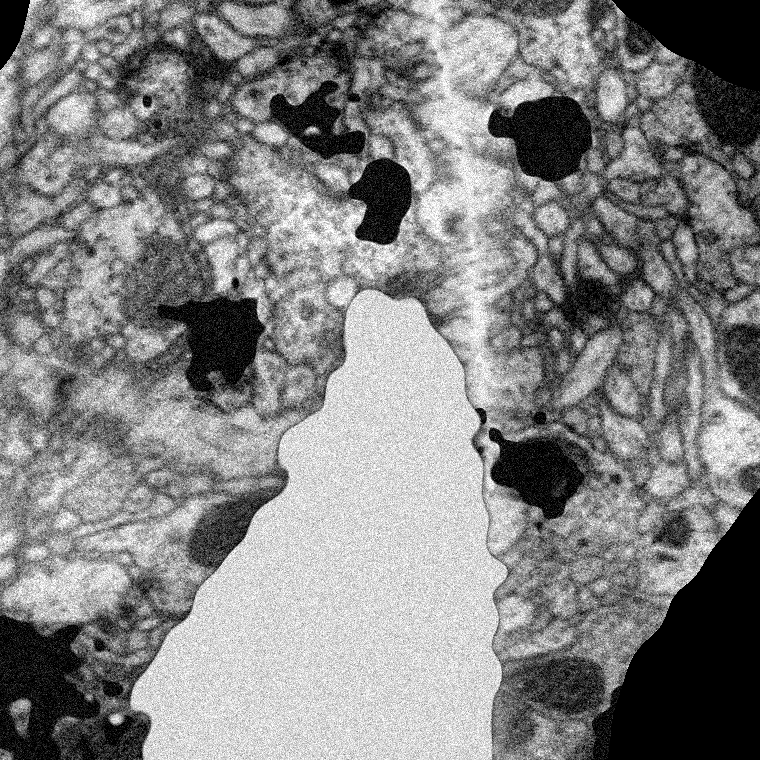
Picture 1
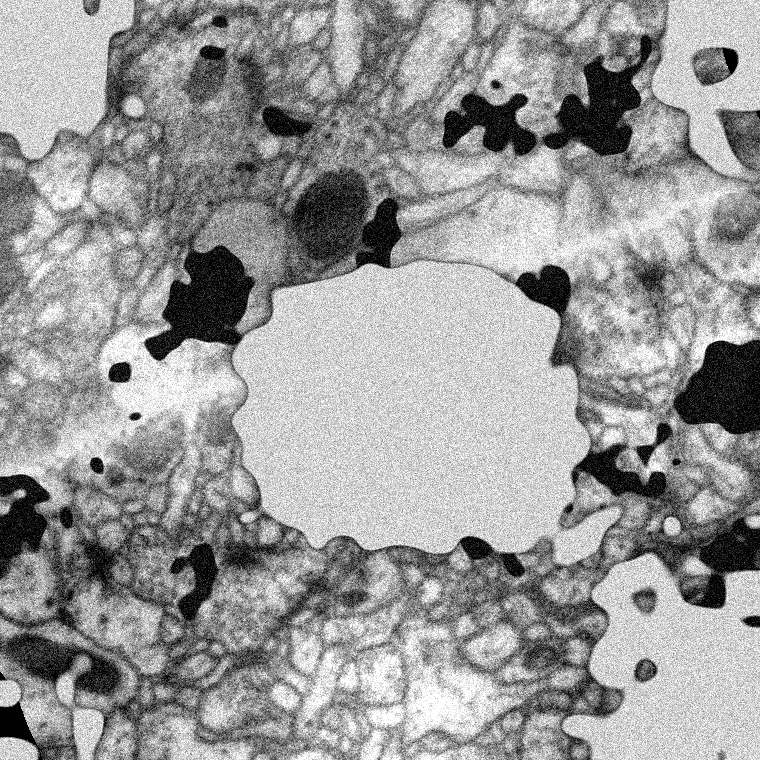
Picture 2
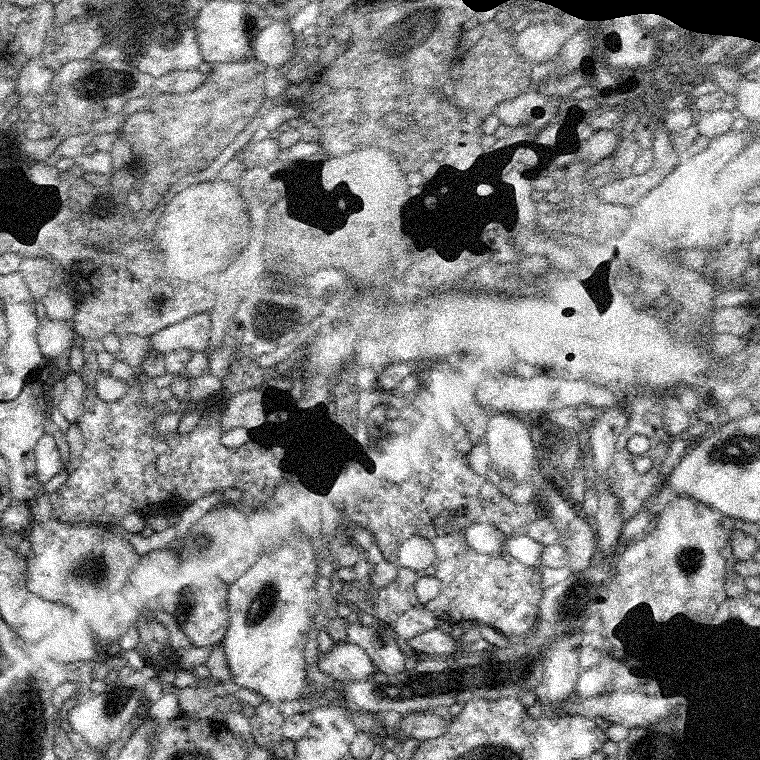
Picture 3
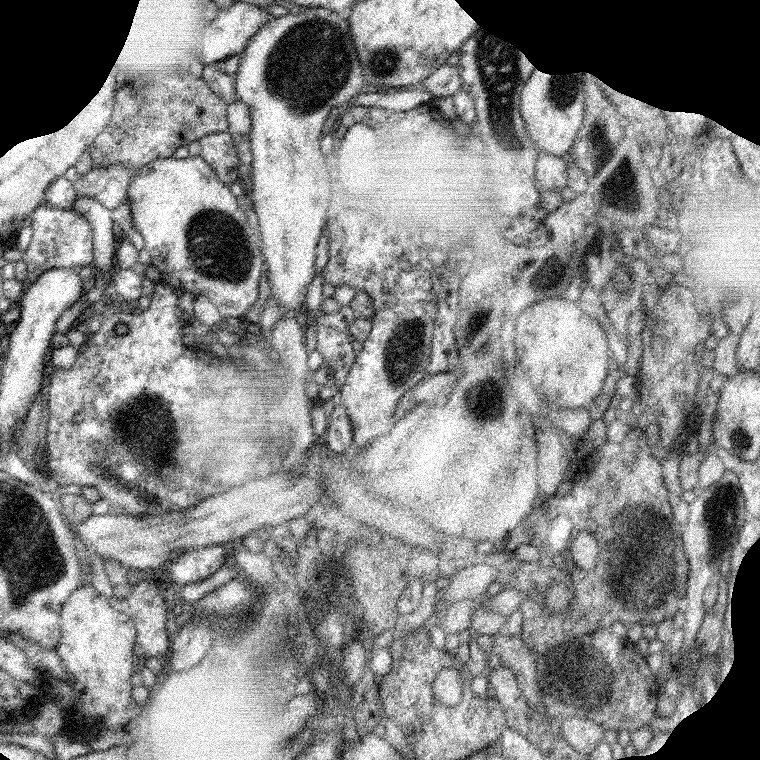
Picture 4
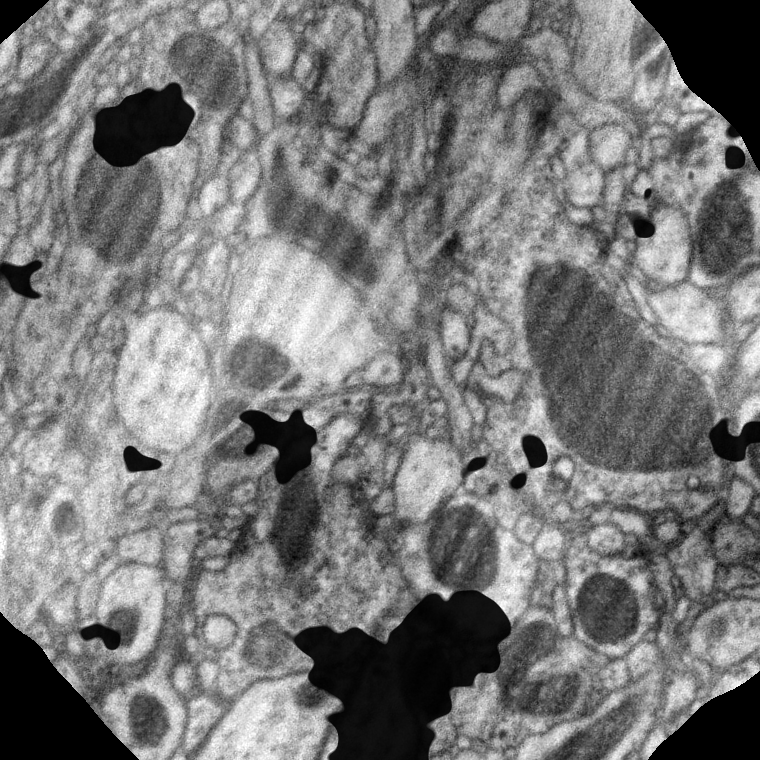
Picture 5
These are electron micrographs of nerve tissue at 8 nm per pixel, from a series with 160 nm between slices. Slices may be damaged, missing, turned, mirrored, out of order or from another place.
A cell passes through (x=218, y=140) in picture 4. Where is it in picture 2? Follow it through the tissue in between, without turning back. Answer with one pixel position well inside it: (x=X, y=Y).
(x=382, y=680)

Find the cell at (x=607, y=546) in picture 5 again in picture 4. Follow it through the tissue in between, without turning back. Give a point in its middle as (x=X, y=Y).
(x=98, y=215)

